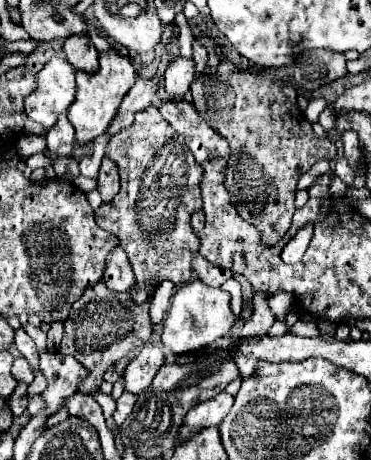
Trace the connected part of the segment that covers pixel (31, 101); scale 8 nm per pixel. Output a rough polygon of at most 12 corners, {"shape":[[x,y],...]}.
{"shape":[[60,56],[36,74],[26,116],[50,130],[76,98]]}

